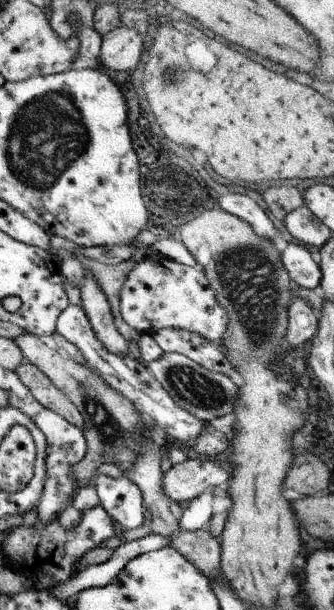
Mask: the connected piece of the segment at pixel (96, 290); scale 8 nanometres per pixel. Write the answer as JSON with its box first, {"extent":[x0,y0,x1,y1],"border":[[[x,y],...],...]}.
{"extent":[78,271,128,354],"border":[[[89,271],[84,272],[78,288],[86,319],[89,320],[93,332],[102,345],[112,353],[128,354],[126,340],[117,332],[113,324],[110,304]]]}

